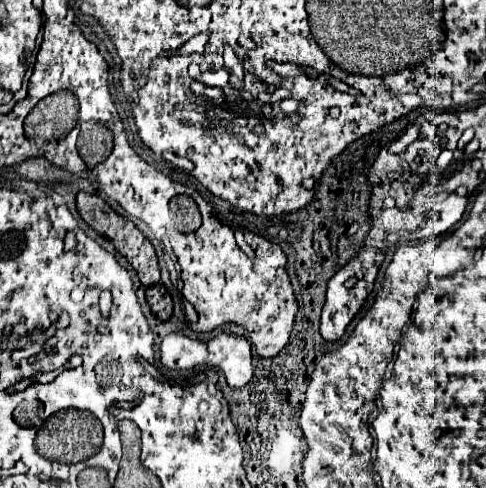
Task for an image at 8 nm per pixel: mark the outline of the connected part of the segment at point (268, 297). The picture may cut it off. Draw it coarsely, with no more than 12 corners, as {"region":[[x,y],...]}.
{"region":[[200,233],[180,263],[190,329],[236,323],[260,357],[290,339],[298,303],[282,249]]}

